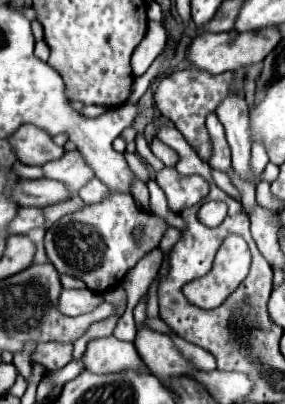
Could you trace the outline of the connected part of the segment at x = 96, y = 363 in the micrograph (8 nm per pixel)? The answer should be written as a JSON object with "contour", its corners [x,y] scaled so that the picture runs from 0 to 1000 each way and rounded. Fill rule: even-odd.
{"contour":[[[400,832],[330,837],[302,851],[288,896],[316,921],[372,926],[421,921],[442,911],[498,911],[498,891],[463,847],[428,847]]]}

